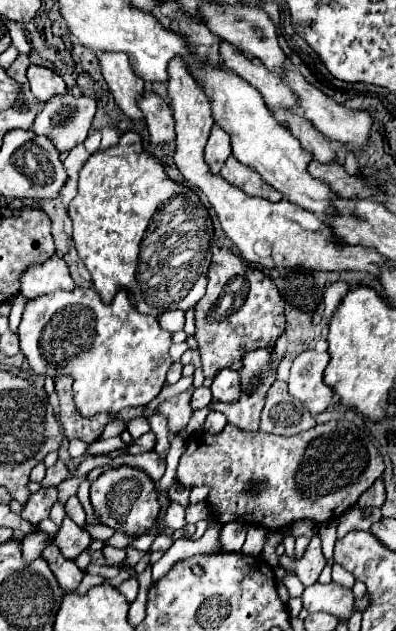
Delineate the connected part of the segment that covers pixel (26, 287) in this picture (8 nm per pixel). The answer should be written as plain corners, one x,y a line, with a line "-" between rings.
53,255
41,265
29,267
21,275
21,293
27,299
37,299
41,295
49,295
55,291
73,291
73,289
75,283
69,275
69,267
57,255

